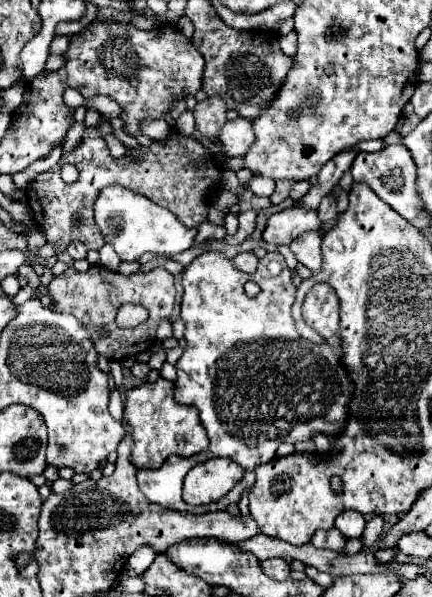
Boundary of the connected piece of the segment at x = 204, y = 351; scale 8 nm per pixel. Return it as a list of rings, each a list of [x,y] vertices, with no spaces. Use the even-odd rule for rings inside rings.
[[[207,251],[193,259],[183,269],[183,303],[181,303],[181,319],[185,323],[185,341],[187,347],[177,361],[177,381],[175,381],[175,399],[179,403],[191,403],[199,409],[199,421],[207,431],[207,437],[211,441],[209,449],[203,453],[205,459],[213,457],[227,457],[239,463],[245,471],[243,479],[225,495],[219,499],[219,503],[189,507],[181,499],[183,479],[185,475],[199,462],[194,457],[183,458],[176,455],[169,456],[159,469],[155,471],[137,471],[137,483],[143,495],[161,507],[175,507],[179,511],[187,513],[207,513],[207,511],[219,511],[225,509],[229,503],[237,503],[241,497],[241,491],[249,489],[255,481],[255,467],[269,463],[279,443],[307,443],[317,433],[339,439],[345,431],[345,423],[349,417],[349,403],[353,399],[353,383],[349,377],[349,371],[345,369],[341,355],[341,339],[337,335],[335,327],[335,345],[313,345],[305,339],[301,339],[295,331],[295,323],[291,317],[291,307],[295,303],[295,291],[293,277],[289,267],[285,265],[285,259],[279,252],[268,252],[259,260],[257,271],[252,275],[237,271],[233,261],[221,253],[221,251]],[[247,281],[254,281],[261,289],[261,297],[247,297],[243,285]]]

